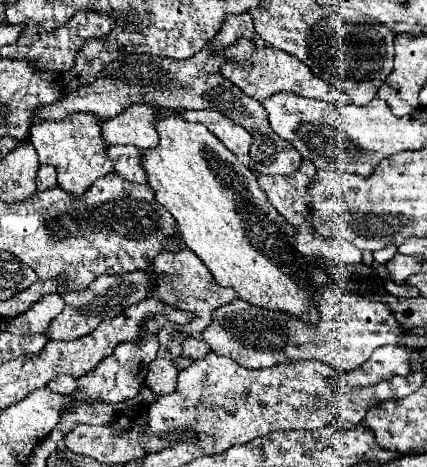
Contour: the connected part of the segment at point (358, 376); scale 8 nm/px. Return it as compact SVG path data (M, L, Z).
M402 345L378 347L368 363L362 363L358 369L344 373L344 379L350 387L370 387L392 379L394 375L410 375L410 353Z

